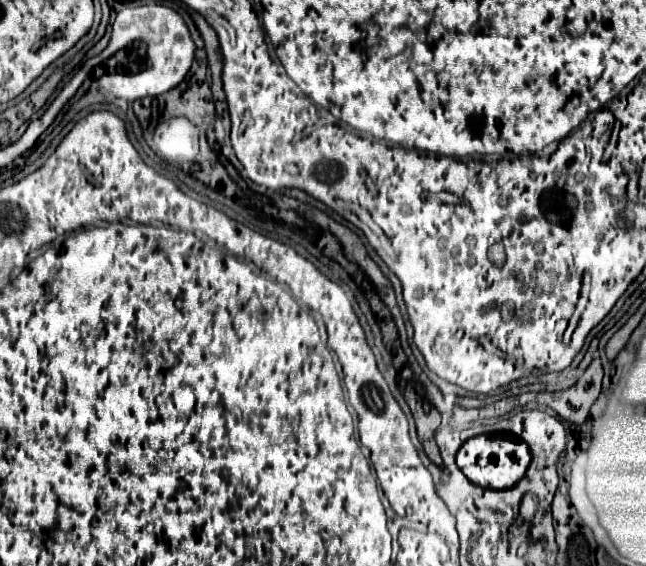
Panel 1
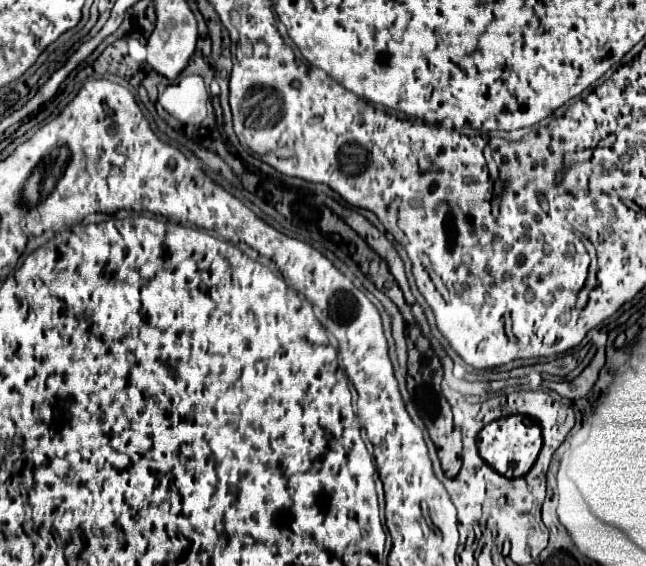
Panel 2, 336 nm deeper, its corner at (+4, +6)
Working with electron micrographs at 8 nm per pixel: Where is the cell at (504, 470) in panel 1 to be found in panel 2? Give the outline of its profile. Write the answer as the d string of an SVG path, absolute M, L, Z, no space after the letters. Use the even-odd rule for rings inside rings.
M525 415L501 417L501 419L489 423L485 429L481 429L477 435L477 449L481 453L481 459L505 477L525 475L531 469L531 465L535 463L535 459L541 451L541 445L543 445L543 437L541 437L539 425Z

